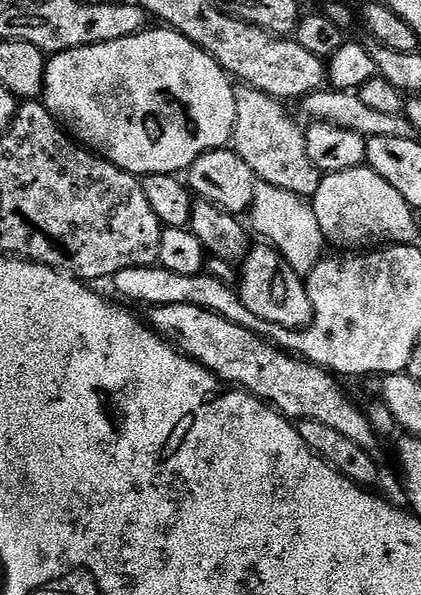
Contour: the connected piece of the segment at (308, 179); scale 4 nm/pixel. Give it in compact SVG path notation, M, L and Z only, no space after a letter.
M240 86L235 98L220 98L220 112L208 120L208 136L200 136L206 143L231 144L235 153L248 164L261 183L286 189L301 198L315 196L322 173L310 160L304 138L305 131L289 116L279 99L256 88Z

